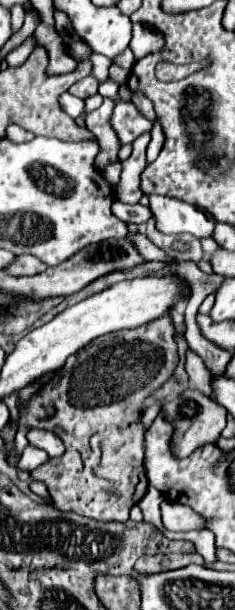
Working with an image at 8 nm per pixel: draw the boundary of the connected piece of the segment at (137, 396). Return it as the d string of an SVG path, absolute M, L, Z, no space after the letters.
M164 314L162 318L146 326L94 338L94 342L78 350L78 354L70 358L70 362L66 362L62 370L56 370L56 374L42 386L38 394L18 404L18 408L26 406L20 418L22 426L50 430L66 444L66 454L56 462L54 472L38 476L34 470L32 474L32 480L42 480L48 486L48 492L58 510L72 510L76 514L106 522L128 520L130 508L138 504L148 490L146 468L144 468L144 434L146 434L146 426L142 424L142 414L146 408L144 404L174 374L176 366L178 366L178 350L174 340L172 316Z

